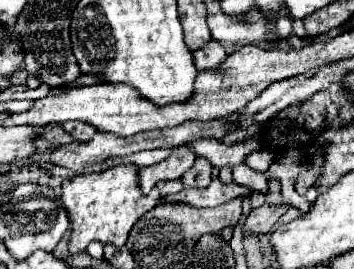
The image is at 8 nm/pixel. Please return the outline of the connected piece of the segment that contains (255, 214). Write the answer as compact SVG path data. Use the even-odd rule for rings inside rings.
M286 202L280 204L264 204L260 208L254 208L244 224L244 232L254 232L254 234L266 234L270 228L278 222L278 218L288 210Z

